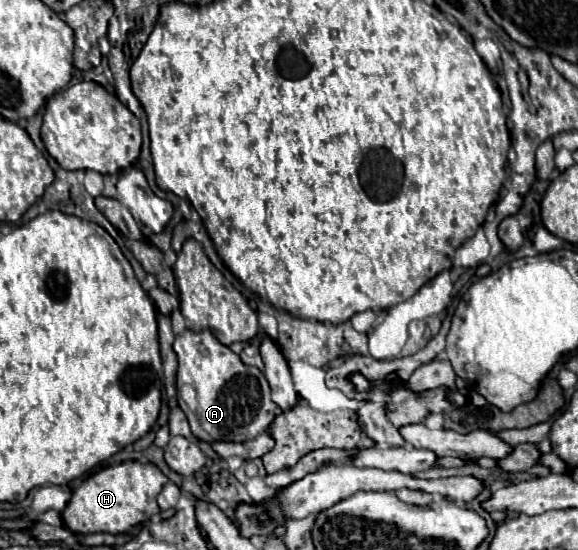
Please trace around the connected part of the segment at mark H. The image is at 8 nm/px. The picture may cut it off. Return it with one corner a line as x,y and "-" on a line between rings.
129,460
116,466
105,466
85,478
83,484
73,492
67,508
63,510
63,524
75,534
129,534
139,522
159,514
155,498
165,482
167,478
155,464

